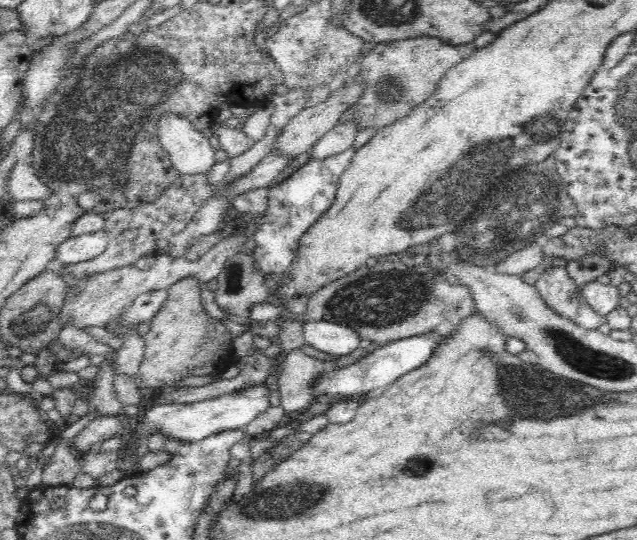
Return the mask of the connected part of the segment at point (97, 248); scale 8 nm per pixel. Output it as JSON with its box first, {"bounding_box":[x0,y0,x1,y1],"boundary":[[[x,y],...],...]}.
{"bounding_box":[57,230,109,264],"boundary":[[[104,230],[70,237],[57,250],[57,263],[77,264],[103,255],[109,238]]]}

